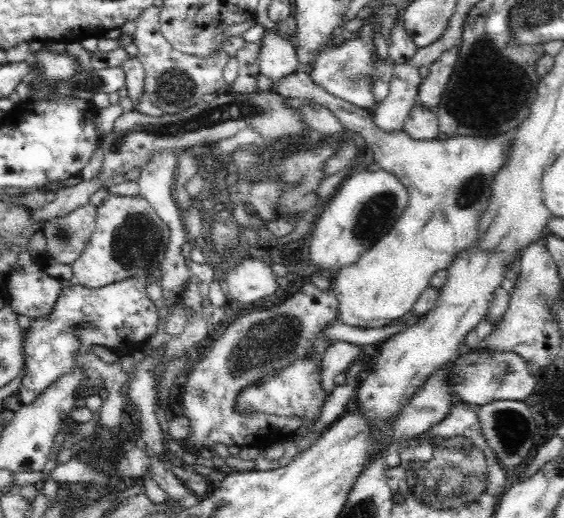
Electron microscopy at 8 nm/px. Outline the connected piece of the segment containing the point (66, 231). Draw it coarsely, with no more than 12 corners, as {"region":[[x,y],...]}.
{"region":[[90,202],[48,220],[46,255],[68,267],[86,247],[96,220]]}

